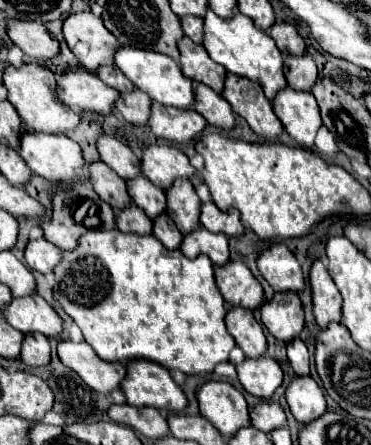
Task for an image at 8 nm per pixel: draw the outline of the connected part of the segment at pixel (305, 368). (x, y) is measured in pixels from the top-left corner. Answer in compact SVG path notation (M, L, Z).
M295 338L291 340L291 344L287 344L287 358L291 362L291 368L295 370L297 376L309 376L309 352L307 346Z

